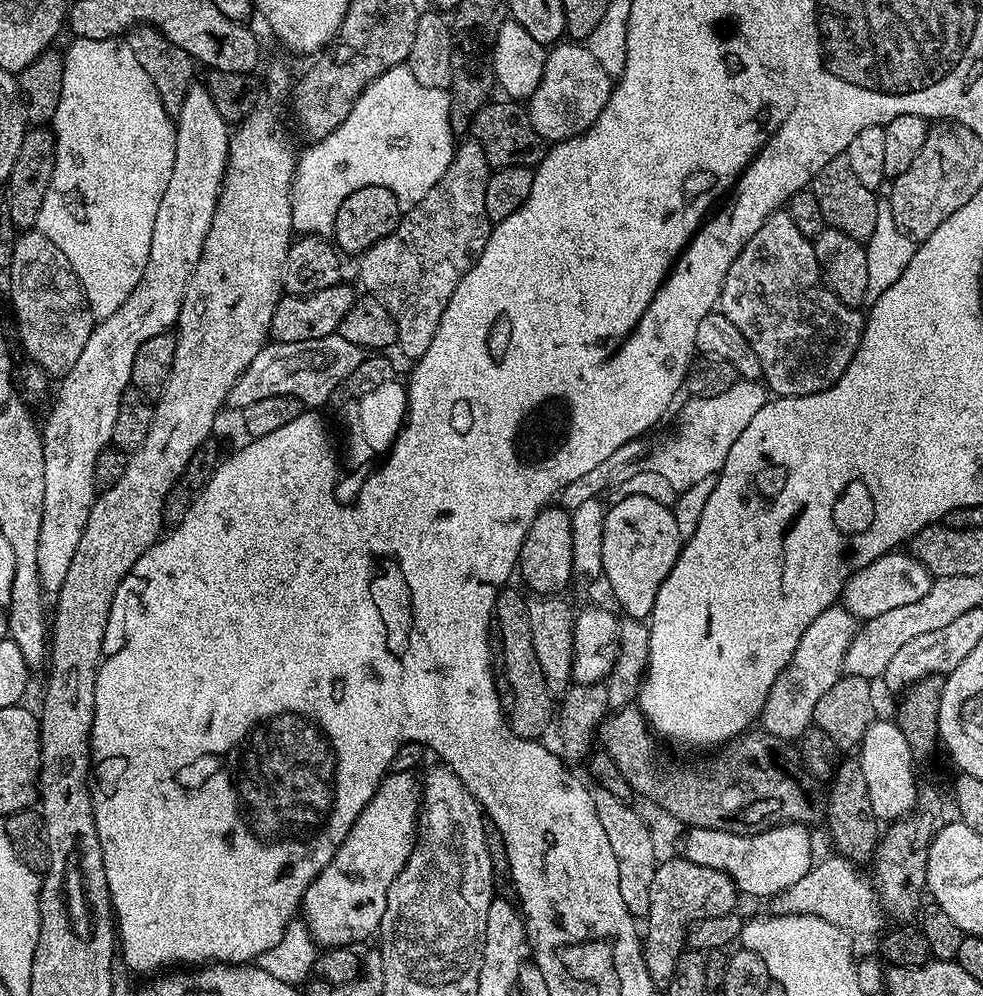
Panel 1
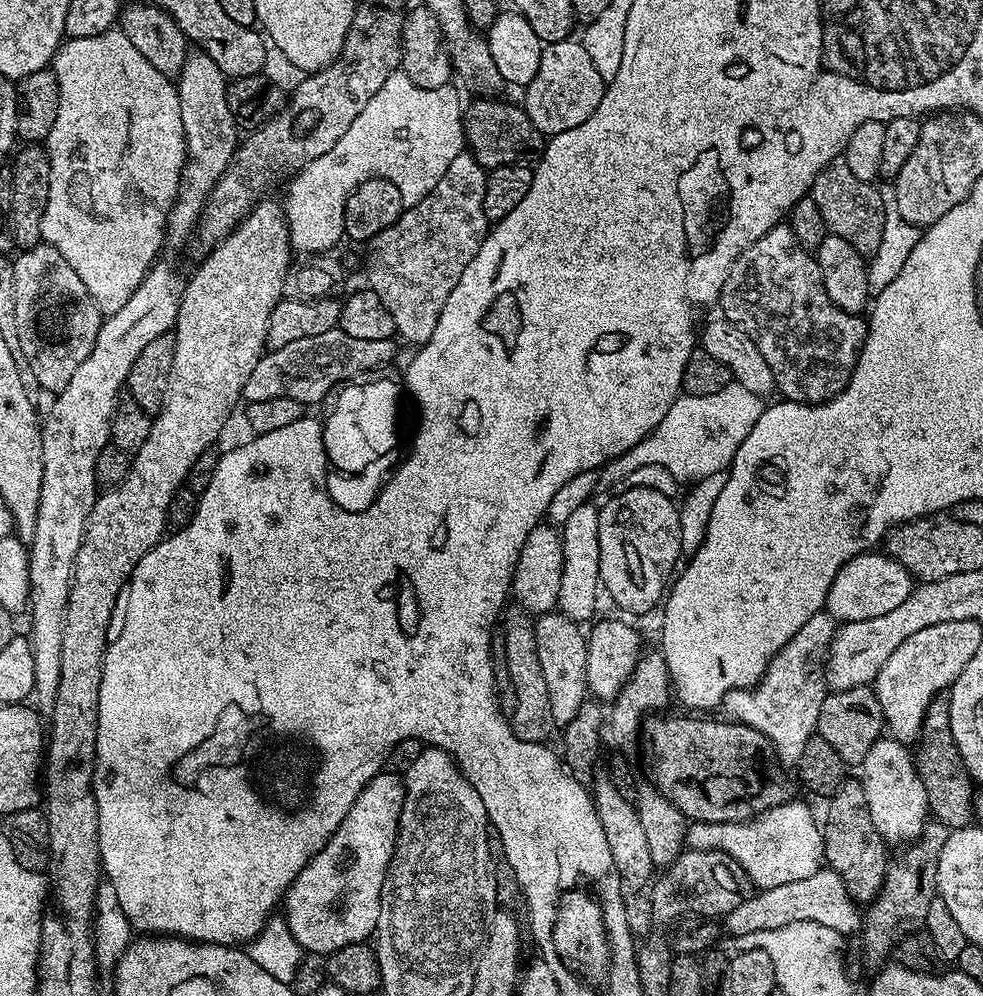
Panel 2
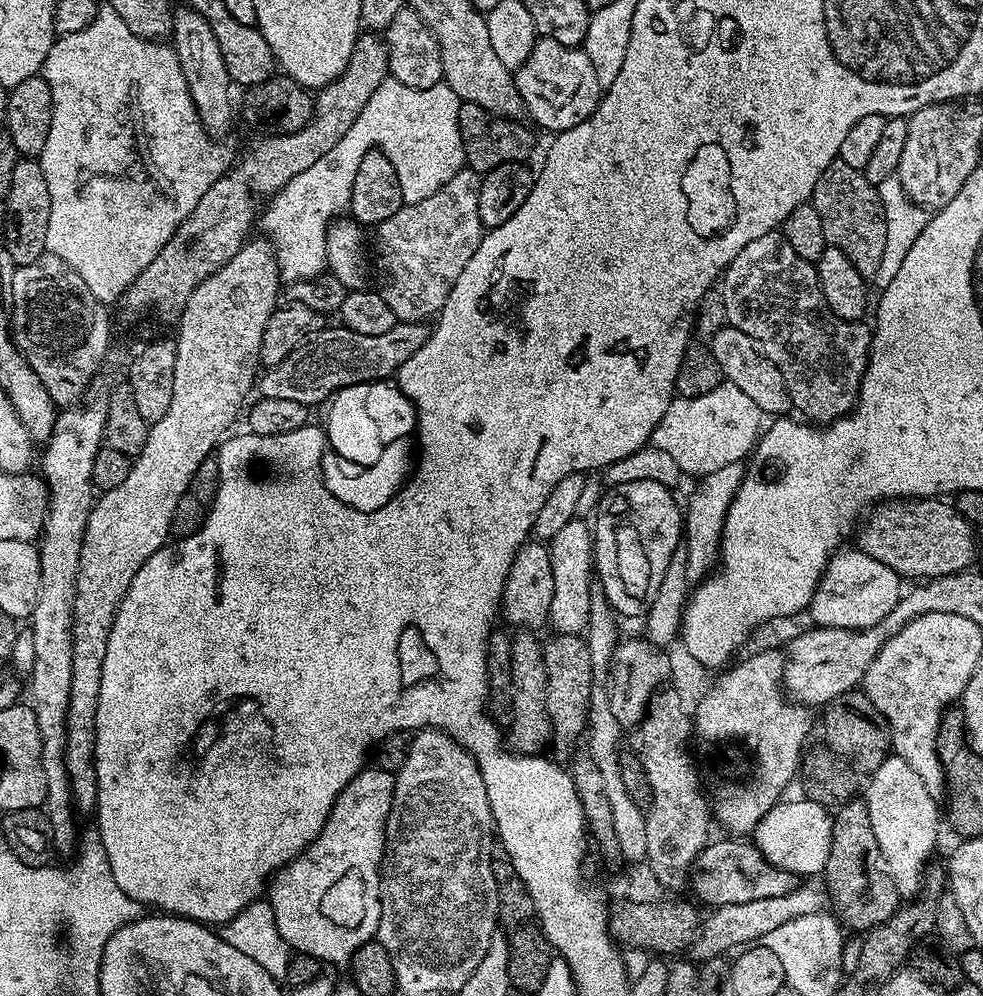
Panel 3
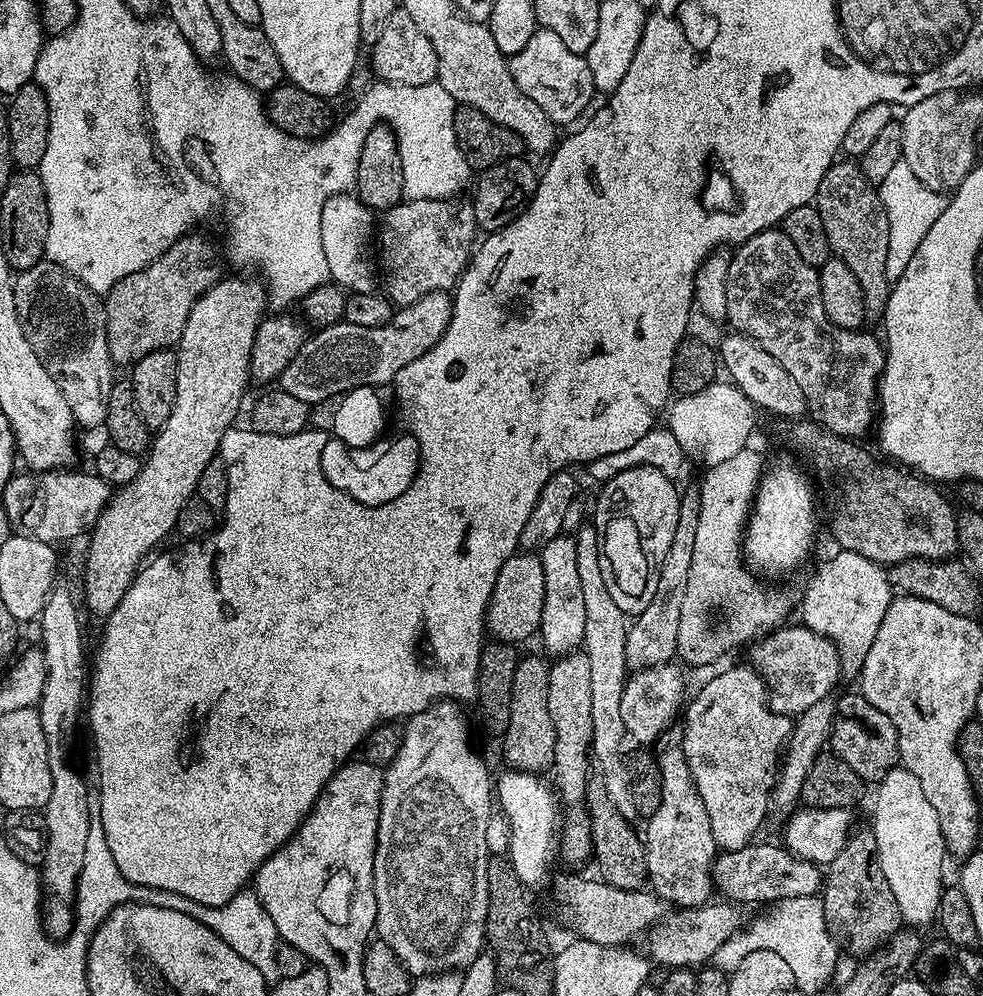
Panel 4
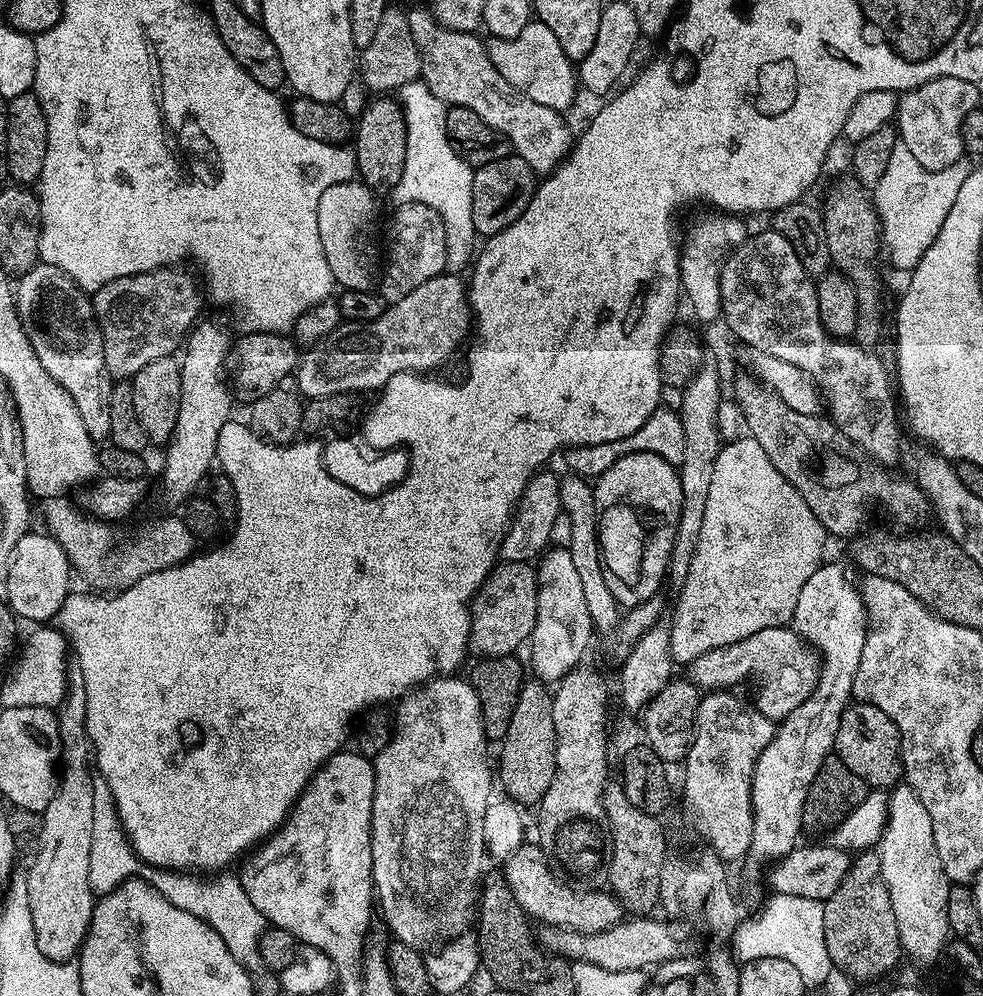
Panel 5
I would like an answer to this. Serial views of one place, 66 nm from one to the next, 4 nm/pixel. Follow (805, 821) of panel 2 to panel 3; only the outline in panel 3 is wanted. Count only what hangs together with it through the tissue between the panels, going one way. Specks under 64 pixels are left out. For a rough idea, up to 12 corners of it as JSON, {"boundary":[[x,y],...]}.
{"boundary":[[785,799],[756,826],[754,845],[798,878],[823,873],[833,813]]}

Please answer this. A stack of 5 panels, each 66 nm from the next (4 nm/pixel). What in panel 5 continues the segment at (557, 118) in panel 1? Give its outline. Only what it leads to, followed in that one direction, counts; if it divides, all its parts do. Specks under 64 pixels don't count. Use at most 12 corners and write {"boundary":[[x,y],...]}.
{"boundary":[[550,26],[489,39],[498,74],[561,114],[575,102],[577,69]]}

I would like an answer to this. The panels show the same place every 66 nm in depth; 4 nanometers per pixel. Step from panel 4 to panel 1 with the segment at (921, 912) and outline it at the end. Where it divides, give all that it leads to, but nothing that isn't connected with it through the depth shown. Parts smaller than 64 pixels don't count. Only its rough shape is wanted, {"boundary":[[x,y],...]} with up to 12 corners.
{"boundary":[[895,719],[873,720],[858,759],[877,821],[916,804],[914,757]]}

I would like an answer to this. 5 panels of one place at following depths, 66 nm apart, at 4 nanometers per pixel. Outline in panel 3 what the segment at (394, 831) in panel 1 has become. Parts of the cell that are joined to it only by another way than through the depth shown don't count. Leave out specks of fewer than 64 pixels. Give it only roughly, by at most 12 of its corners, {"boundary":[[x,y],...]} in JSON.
{"boundary":[[396,778],[338,794],[266,901],[293,953],[347,965],[380,921]]}

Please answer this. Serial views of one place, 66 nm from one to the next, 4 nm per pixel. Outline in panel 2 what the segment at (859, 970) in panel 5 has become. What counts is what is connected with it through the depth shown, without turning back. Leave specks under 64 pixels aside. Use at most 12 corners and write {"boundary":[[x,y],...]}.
{"boundary":[[845,779],[822,816],[824,859],[857,904],[888,872],[863,783]]}

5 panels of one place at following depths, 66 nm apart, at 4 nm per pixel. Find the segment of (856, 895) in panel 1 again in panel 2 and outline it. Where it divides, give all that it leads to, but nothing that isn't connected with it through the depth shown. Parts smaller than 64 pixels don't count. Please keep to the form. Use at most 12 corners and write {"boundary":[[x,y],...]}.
{"boundary":[[839,874],[757,891],[723,917],[732,936],[818,922],[859,933],[862,908]]}

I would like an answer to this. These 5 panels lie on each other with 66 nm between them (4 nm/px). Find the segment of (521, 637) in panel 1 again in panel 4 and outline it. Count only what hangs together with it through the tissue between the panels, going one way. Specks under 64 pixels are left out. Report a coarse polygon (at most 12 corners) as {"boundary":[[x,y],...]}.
{"boundary":[[516,661],[509,769],[544,774],[554,762],[549,661]]}

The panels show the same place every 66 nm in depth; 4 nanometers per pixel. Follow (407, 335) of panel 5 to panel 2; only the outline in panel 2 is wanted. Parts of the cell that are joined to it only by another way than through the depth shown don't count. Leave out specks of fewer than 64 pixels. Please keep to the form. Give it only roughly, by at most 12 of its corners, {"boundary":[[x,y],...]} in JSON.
{"boundary":[[338,326],[265,351],[243,399],[311,406],[390,363],[395,339]]}

